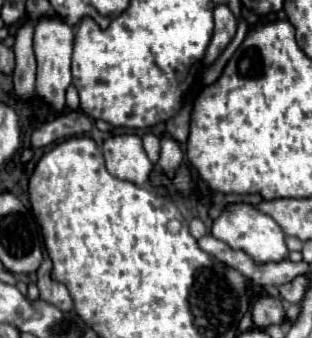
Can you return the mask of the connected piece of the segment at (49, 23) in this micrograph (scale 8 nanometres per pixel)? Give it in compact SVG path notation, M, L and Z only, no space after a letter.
M44 17L36 23L36 31L34 31L34 53L36 53L36 61L38 61L36 93L54 111L64 109L64 95L66 95L66 89L72 85L72 73L70 73L72 41L74 41L74 31L62 19Z

